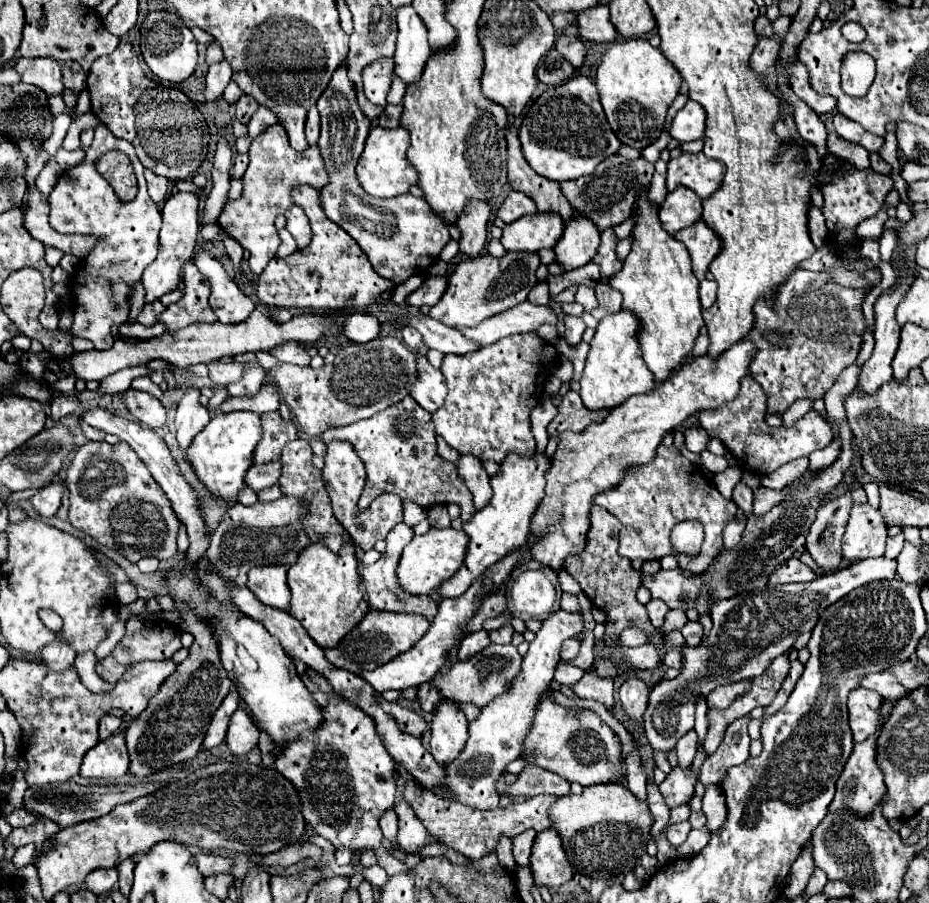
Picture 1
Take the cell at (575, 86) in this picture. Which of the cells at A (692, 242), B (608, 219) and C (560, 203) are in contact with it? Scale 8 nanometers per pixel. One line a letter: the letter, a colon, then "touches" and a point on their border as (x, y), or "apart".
A: apart
B: touches (590, 172)
C: touches (529, 164)

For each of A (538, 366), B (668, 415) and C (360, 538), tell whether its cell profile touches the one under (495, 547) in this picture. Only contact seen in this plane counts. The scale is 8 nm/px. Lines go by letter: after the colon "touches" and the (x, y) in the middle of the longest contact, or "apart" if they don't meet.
A: touches (518, 453)
B: touches (542, 496)
C: apart

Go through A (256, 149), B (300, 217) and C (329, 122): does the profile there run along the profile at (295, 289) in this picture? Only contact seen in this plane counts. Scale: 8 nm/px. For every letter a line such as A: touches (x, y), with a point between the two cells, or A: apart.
A: touches (301, 184)
B: touches (301, 208)
C: touches (353, 240)

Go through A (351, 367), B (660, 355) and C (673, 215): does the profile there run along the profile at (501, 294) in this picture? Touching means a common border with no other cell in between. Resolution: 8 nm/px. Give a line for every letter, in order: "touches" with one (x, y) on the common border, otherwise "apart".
A: apart
B: apart
C: apart

